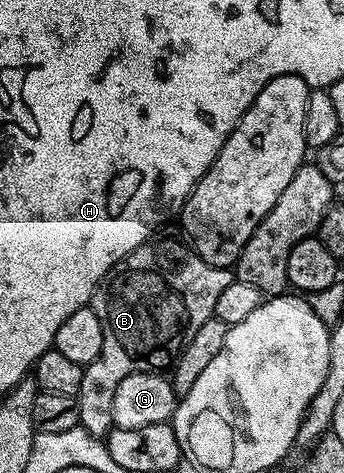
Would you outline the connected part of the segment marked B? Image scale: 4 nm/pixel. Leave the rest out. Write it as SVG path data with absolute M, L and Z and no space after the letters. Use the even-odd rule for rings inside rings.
M153 236L143 242L134 252L130 252L116 266L113 266L100 281L93 294L91 307L98 320L102 320L102 352L92 363L84 367L82 388L75 394L80 409L80 425L86 432L98 439L103 439L113 429L112 409L114 392L122 380L131 374L154 374L164 372L184 353L184 347L216 313L218 296L222 296L226 284L234 281L231 269L214 264L206 264L187 241L179 242L176 238Z

